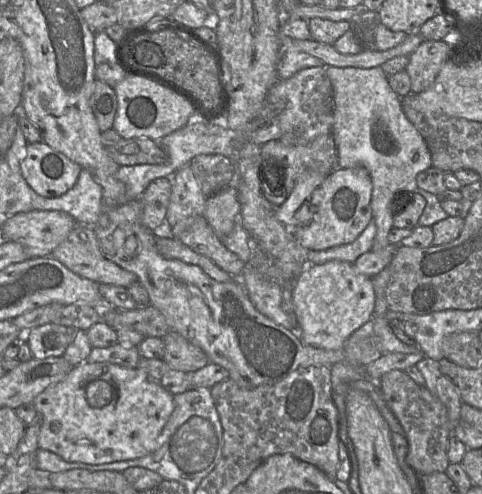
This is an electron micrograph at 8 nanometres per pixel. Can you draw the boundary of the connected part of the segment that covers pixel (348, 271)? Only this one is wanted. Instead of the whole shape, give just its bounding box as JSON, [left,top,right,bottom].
[292,260,375,350]

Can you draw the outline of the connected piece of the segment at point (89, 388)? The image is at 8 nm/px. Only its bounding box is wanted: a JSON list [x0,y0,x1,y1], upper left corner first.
[33,362,174,465]

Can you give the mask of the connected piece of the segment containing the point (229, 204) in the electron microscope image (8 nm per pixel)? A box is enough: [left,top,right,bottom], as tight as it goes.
[204,186,240,237]

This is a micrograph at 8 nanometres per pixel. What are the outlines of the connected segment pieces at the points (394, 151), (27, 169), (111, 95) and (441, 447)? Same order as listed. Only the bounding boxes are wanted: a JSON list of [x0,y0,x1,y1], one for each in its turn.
[[327,66,432,251],[21,142,82,198],[90,79,118,131],[379,370,451,475]]

